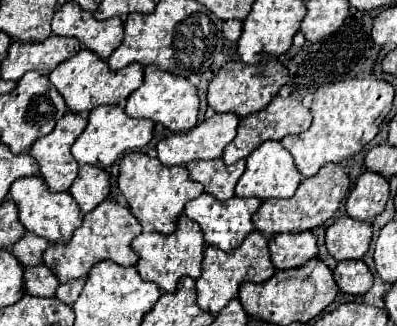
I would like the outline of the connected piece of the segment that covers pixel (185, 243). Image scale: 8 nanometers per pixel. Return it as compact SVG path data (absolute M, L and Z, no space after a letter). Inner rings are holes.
M179 216L177 228L175 228L173 234L141 232L131 242L131 248L139 256L137 270L139 270L141 278L155 282L161 288L161 292L175 292L181 276L191 276L195 280L201 276L201 260L203 260L205 240L203 240L203 232L197 226L197 222L189 220L187 216Z

